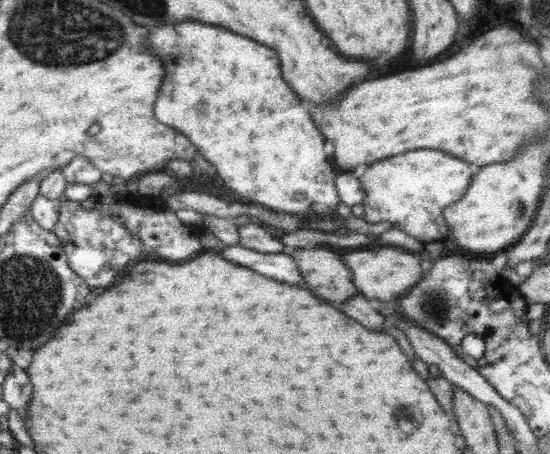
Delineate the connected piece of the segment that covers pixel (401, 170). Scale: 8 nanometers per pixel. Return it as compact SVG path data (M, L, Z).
M434 149L408 151L368 165L368 169L359 177L366 192L362 205L367 222L390 223L415 240L424 242L444 241L448 230L443 217L443 209L463 196L476 166L471 166L460 158L456 159L443 151Z

